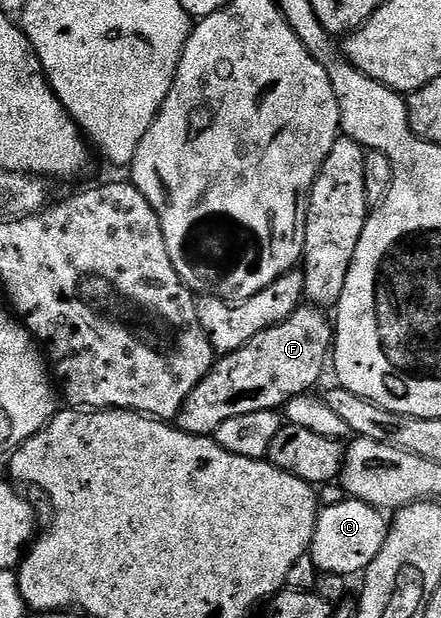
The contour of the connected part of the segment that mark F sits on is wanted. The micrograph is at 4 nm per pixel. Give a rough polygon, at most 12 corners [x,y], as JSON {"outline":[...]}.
{"outline":[[303,304],[220,355],[175,425],[211,436],[327,374],[335,326]]}

